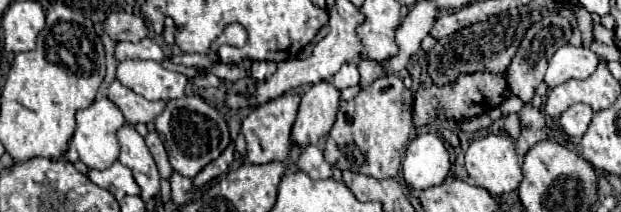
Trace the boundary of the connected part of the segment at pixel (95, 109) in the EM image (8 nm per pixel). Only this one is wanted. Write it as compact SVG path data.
M100 95L88 109L76 111L76 133L68 145L68 161L76 163L82 161L90 169L108 169L116 159L118 159L118 137L116 131L124 125L124 115L122 111L104 95Z

